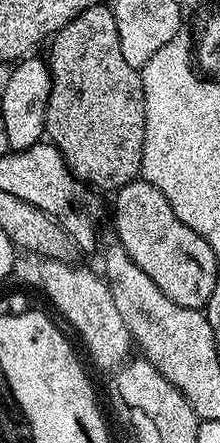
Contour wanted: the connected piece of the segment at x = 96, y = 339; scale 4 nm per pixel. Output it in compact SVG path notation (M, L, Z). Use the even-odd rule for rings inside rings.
M51 258L42 263L41 286L46 296L53 301L54 308L81 333L94 364L120 367L130 357L131 335L127 324L123 324L123 316L119 316L119 308L115 308L115 300L111 300L109 283L98 271L96 274L85 266L73 266L77 264L69 260Z

